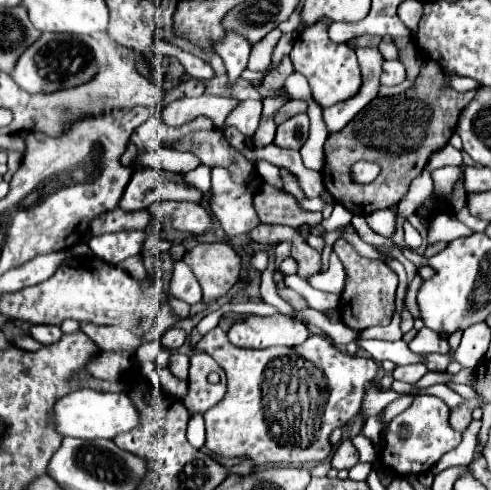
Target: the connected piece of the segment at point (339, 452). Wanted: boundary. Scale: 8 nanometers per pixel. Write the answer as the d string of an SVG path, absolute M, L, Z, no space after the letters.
M342 441L336 447L330 465L340 471L340 469L352 469L356 463L358 463L358 451L356 451L356 447L352 445L352 441Z

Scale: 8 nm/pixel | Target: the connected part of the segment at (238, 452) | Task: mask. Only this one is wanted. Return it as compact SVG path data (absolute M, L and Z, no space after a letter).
M214 327L200 339L196 349L210 353L210 357L214 357L214 361L218 361L228 375L228 391L224 399L204 413L206 449L220 457L248 457L254 467L288 467L324 461L332 451L328 435L356 417L364 395L364 383L374 381L380 369L376 361L342 353L338 347L316 335L308 337L298 347L242 349L232 345L220 327Z

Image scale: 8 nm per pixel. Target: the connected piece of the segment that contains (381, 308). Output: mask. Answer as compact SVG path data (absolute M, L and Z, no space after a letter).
M342 239L338 241L338 251L342 253L338 255L338 259L344 263L344 269L348 273L348 283L338 305L342 323L354 331L364 331L374 325L388 325L394 315L394 293L398 285L398 275L384 261L372 261L362 255L346 255L350 247L344 245Z

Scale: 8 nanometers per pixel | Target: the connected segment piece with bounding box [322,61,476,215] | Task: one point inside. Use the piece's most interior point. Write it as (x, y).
(399, 133)

